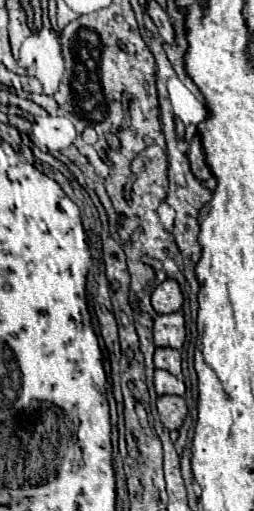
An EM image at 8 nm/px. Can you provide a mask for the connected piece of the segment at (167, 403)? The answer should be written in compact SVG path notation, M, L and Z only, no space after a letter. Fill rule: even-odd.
M160 396L156 402L162 424L168 430L178 430L186 418L186 402L182 396Z

